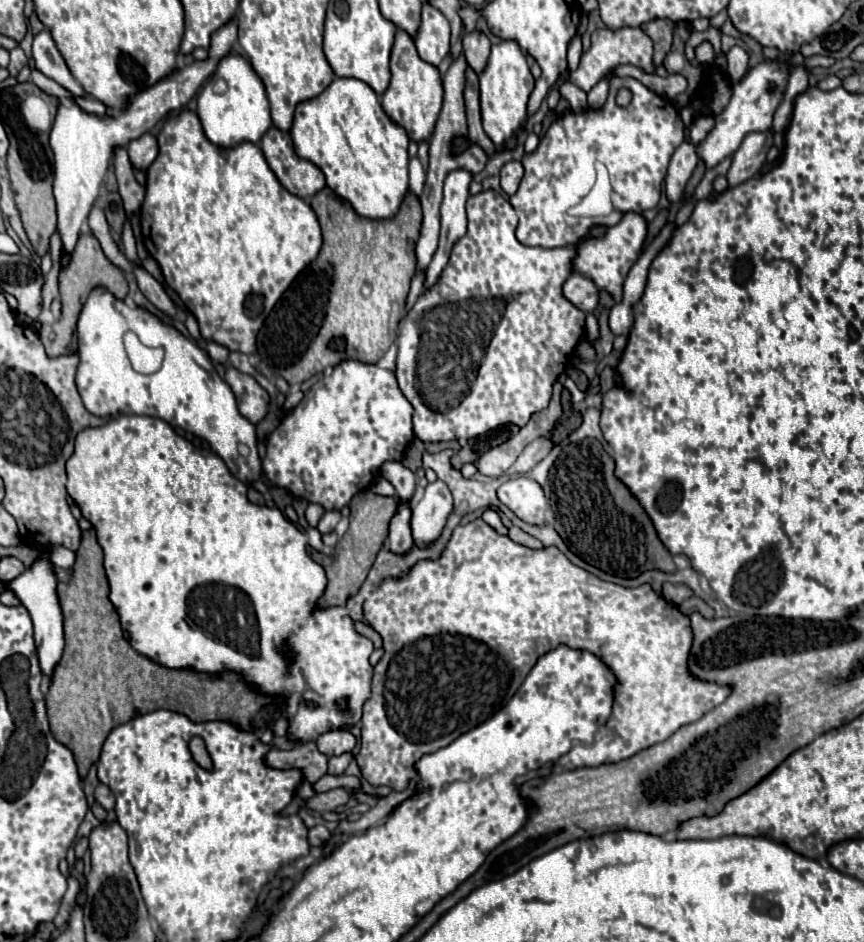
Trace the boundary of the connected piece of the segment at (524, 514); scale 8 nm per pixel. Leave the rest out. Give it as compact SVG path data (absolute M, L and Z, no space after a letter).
M512 479L498 489L498 497L522 521L542 525L546 521L546 495L542 487L530 479Z

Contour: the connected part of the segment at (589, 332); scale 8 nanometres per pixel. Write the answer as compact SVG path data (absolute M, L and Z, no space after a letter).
M591 313L586 314L585 329L588 341L594 344L600 337L599 325L595 315Z

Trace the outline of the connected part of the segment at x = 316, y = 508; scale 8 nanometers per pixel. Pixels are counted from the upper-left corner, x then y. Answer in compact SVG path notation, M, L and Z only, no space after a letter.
M314 503L308 505L308 509L306 509L306 519L308 519L308 525L310 525L310 527L316 527L322 515L324 515L324 507L322 507L322 505L314 505Z

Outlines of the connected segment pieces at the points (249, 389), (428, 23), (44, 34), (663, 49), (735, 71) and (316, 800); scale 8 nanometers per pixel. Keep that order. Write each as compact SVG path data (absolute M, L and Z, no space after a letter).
M234 367L226 369L226 383L232 387L238 403L238 411L244 419L250 423L258 423L266 417L268 405L270 405L270 395L266 389L258 385L258 381L252 375L240 373Z
M426 1L422 7L420 31L414 43L416 43L418 55L434 67L438 67L440 61L448 55L448 21L438 9L434 9Z
M42 29L34 37L34 63L36 63L38 71L42 71L46 77L58 81L62 87L66 87L74 95L86 95L84 89L80 87L80 83L72 77L70 69L66 67L60 51L52 39L52 33L48 29Z
M654 19L654 21L642 23L640 29L654 41L654 63L660 65L666 53L670 51L674 23L670 19Z
M732 47L726 53L726 61L728 61L728 77L732 83L738 83L744 73L748 71L748 53L742 47Z
M332 789L332 791L310 797L306 801L306 807L312 811L318 811L318 813L324 813L324 811L334 811L336 807L348 803L348 799L350 799L350 795L346 789Z

